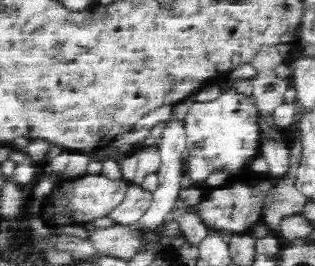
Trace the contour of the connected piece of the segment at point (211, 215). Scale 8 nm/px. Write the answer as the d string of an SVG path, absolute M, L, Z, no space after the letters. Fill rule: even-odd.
M267 178L255 184L235 184L231 188L219 188L213 194L209 194L209 198L203 198L197 206L193 206L197 210L203 221L209 227L211 232L231 234L231 235L247 235L251 228L262 222L264 202L269 198L269 191L273 190L271 181Z

